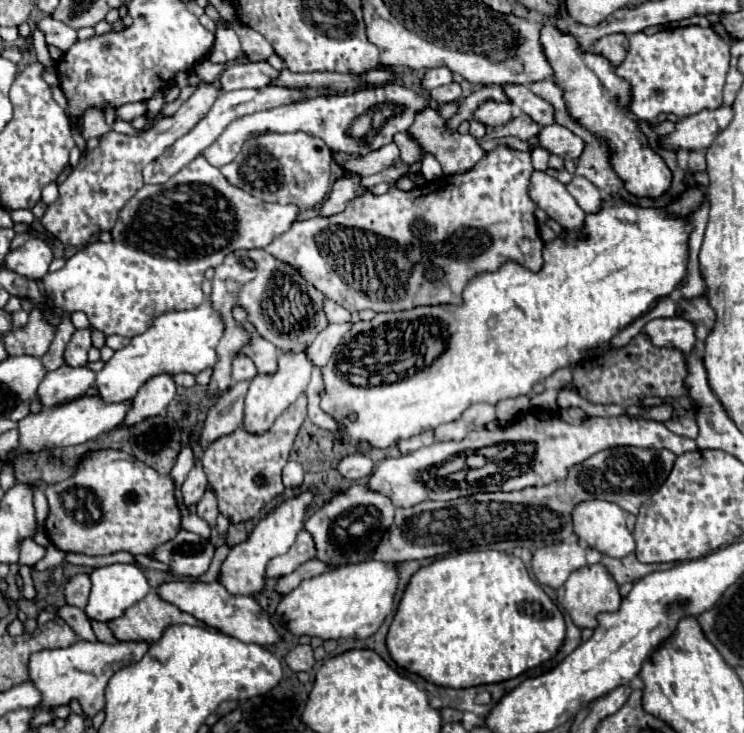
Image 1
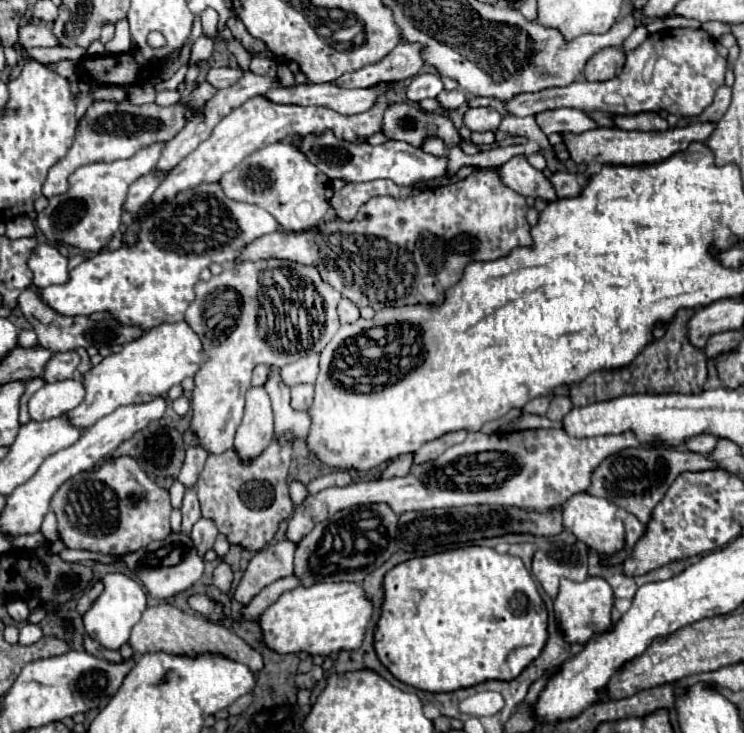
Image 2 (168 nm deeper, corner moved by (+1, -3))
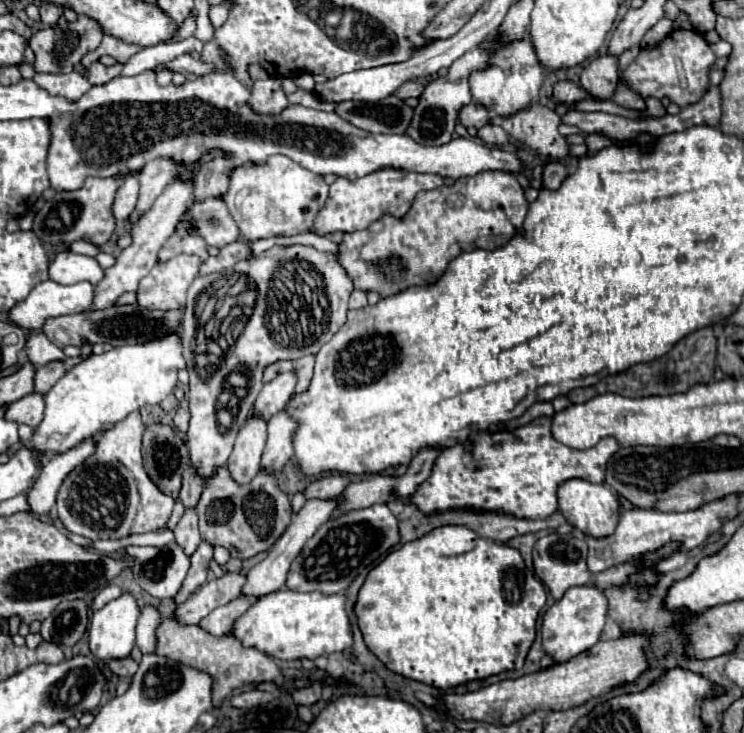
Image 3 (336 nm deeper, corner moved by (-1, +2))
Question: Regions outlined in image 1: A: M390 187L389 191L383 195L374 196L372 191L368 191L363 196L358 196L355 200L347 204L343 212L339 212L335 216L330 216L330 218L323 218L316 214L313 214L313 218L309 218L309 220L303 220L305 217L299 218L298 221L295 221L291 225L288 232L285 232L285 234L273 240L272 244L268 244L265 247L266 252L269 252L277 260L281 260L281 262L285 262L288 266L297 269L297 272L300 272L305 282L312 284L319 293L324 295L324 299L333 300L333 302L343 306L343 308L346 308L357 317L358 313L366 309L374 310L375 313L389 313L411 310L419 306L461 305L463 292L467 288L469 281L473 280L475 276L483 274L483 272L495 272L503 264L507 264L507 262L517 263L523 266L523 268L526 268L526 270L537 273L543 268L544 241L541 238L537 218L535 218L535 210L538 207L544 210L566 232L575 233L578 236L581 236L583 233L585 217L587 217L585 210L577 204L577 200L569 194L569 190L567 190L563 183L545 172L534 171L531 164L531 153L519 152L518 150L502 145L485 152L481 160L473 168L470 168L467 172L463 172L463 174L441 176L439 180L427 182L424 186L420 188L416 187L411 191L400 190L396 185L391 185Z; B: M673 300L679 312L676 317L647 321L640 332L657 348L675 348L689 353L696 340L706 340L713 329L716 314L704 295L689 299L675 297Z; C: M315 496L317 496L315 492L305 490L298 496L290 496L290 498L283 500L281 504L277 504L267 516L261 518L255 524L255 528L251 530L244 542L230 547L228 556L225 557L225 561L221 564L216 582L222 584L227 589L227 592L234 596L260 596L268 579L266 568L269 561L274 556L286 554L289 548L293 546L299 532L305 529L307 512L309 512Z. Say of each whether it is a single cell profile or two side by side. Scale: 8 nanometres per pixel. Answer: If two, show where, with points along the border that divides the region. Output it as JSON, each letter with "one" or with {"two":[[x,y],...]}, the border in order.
{"A":{"two":[[533,170],[529,176],[528,195],[537,207]]},"B":{"two":[[678,314],[694,325],[696,339]]},"C":"one"}

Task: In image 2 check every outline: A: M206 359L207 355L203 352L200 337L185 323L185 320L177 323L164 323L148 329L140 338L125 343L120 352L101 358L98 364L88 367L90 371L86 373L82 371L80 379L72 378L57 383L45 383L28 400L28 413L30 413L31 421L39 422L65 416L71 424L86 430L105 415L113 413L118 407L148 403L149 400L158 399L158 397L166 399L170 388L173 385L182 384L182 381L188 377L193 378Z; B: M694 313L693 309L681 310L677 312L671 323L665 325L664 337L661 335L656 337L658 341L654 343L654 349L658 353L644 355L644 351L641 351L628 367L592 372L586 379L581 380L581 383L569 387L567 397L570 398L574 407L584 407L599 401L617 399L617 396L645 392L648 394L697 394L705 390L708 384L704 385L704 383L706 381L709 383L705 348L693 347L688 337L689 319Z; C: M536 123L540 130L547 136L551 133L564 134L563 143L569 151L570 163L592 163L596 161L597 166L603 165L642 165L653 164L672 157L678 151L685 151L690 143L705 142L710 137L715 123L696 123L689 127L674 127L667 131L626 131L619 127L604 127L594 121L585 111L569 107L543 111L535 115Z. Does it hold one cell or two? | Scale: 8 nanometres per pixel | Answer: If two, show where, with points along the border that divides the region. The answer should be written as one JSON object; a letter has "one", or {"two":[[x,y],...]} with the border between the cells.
{"A":{"two":[[80,379],[84,391],[83,397],[76,406],[68,410],[64,415]]},"B":"one","C":{"two":[[600,127],[591,128],[578,134],[569,132],[564,134]]}}

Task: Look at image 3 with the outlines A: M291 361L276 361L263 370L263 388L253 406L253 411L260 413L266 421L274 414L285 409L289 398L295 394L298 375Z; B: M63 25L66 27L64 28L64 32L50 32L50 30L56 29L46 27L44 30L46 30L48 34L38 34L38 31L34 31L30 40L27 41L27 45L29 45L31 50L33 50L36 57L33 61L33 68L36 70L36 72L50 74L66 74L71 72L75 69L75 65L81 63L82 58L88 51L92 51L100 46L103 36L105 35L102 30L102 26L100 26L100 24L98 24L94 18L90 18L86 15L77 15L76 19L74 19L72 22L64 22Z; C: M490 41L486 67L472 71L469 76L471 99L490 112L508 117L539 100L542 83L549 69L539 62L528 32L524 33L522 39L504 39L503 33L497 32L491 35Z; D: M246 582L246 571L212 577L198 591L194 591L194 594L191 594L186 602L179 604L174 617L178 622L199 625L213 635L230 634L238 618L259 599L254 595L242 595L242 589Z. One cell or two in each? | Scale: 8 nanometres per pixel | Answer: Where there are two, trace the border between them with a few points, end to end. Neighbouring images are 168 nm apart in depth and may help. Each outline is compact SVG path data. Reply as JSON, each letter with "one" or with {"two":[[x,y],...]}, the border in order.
{"A":{"two":[[293,369],[280,373],[263,383]]},"B":"one","C":"one","D":{"two":[[241,595],[212,609],[199,624]]}}

